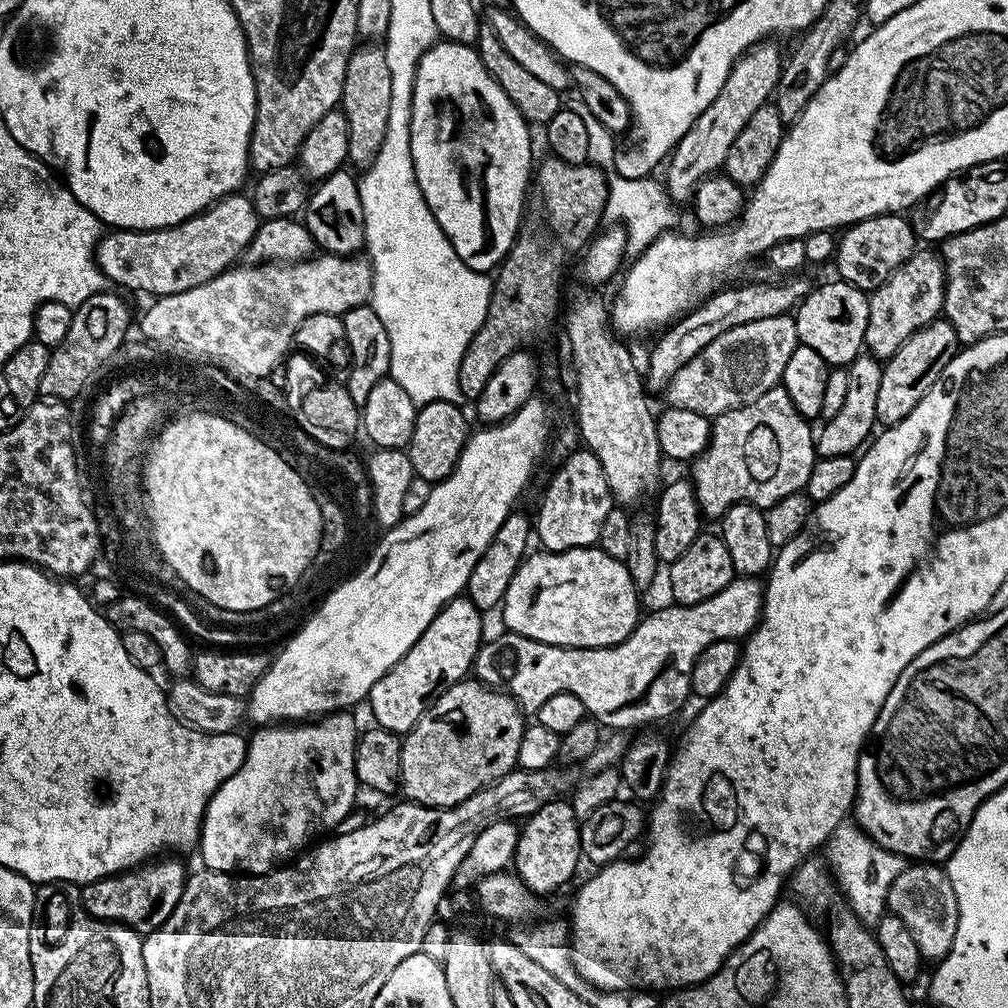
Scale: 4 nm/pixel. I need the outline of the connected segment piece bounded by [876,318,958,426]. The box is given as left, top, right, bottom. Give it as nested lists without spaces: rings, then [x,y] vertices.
[[[943,318],[931,320],[924,328],[918,329],[894,355],[882,364],[882,383],[878,385],[878,402],[876,403],[876,418],[881,425],[891,426],[902,422],[922,402],[924,395],[934,386],[934,382],[946,370],[950,358],[958,351],[958,341],[954,334],[954,326]]]

